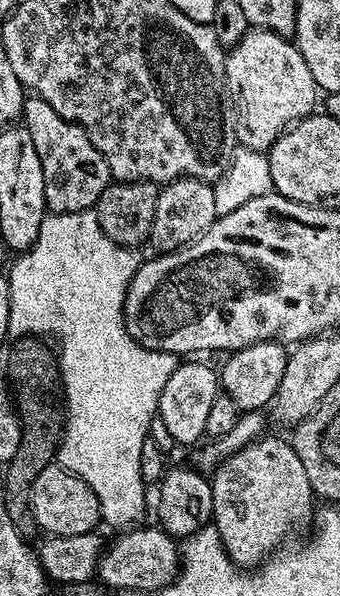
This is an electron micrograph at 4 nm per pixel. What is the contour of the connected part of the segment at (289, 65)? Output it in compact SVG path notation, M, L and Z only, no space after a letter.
M252 28L244 36L244 40L240 40L234 46L229 47L226 55L226 89L230 95L231 103L236 104L233 107L232 113L234 116L234 137L239 147L248 150L261 150L263 152L269 151L270 145L277 140L281 134L285 134L295 122L301 118L307 118L309 114L315 113L316 107L320 97L320 91L316 80L312 76L312 71L308 69L308 64L304 64L304 56L299 52L297 45L289 37L282 37L274 31Z

